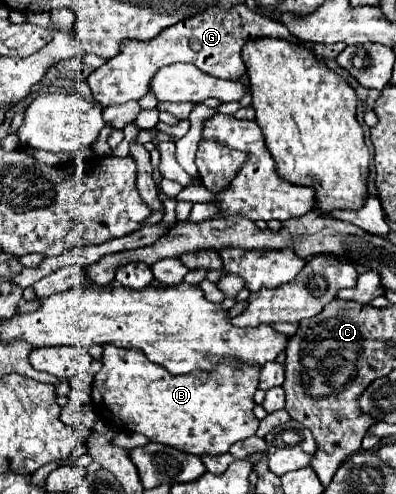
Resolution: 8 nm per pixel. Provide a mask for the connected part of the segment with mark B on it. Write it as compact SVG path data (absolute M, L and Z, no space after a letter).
M113 345L103 347L101 361L103 367L93 377L91 401L95 407L95 415L103 421L109 421L117 429L141 433L155 443L163 443L191 455L221 455L227 453L233 443L255 435L259 427L259 421L253 415L253 395L259 383L259 367L243 365L241 369L235 369L233 365L219 365L213 373L197 371L191 375L171 375L167 373L167 369L151 365L151 361L147 361L141 351L117 349Z

